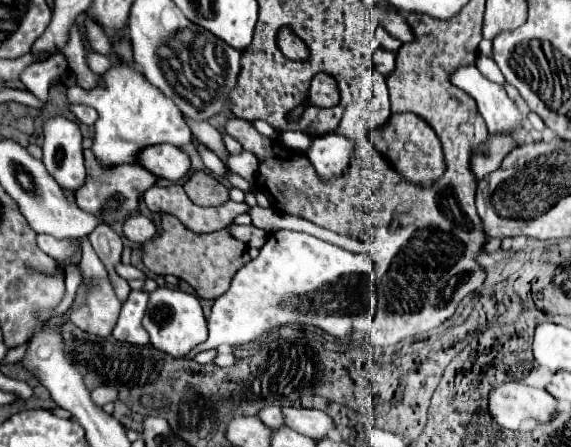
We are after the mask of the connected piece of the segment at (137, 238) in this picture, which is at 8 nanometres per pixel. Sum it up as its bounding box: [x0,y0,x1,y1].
[123,215,157,243]

